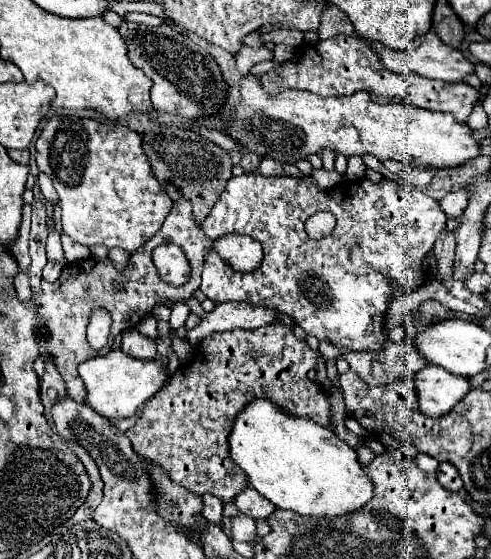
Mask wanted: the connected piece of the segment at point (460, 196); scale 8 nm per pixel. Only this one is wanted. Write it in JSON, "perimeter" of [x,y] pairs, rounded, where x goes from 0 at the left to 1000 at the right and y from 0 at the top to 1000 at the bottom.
{"perimeter":[[[939,338],[939,342],[931,342],[931,345],[910,345],[910,349],[894,360],[898,377],[902,377],[910,388],[939,388],[943,377],[951,374],[955,352],[959,352],[959,345],[951,345],[951,338]]]}

